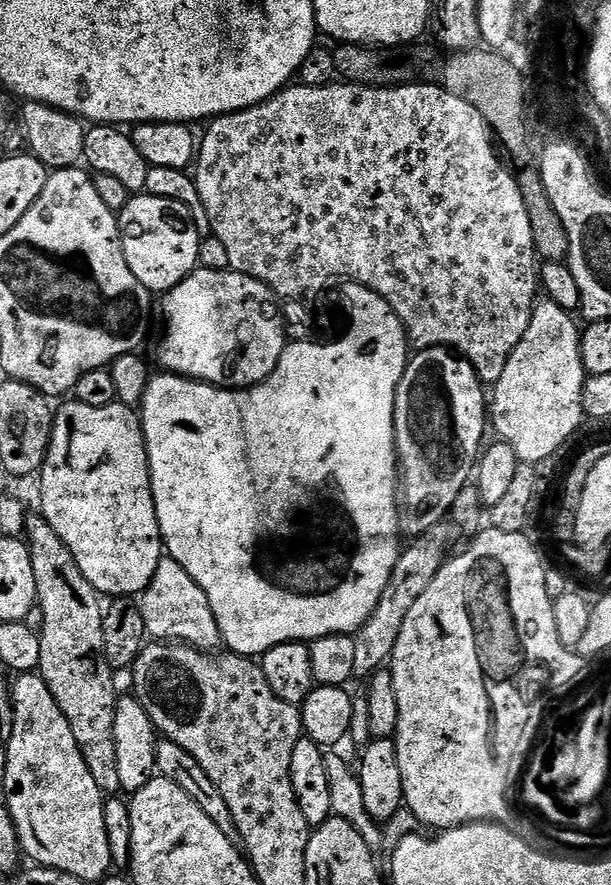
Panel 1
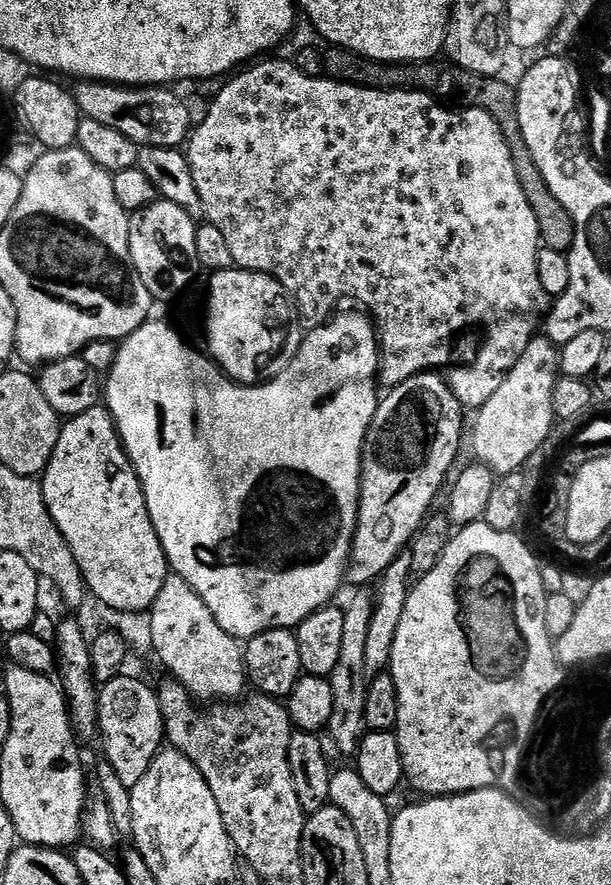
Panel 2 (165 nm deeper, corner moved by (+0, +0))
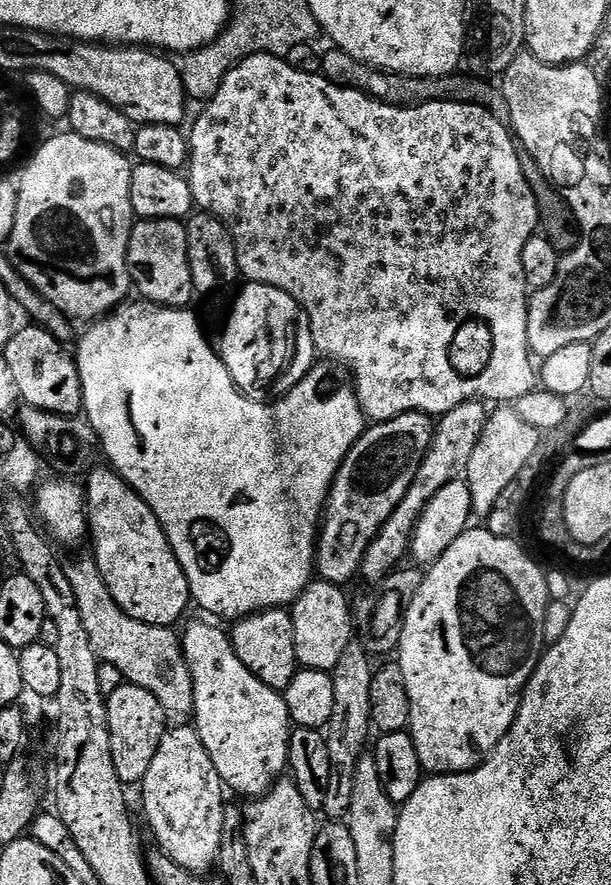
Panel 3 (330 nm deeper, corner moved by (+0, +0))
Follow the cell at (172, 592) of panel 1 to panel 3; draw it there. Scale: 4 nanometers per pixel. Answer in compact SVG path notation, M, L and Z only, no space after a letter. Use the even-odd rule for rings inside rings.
M200 620L182 632L182 647L184 660L192 675L194 690L194 706L192 712L196 721L194 727L202 746L210 754L214 762L214 770L218 770L225 789L237 792L247 798L259 798L285 775L284 767L290 764L290 733L294 727L288 714L288 704L277 689L266 686L257 678L251 669L244 664L232 644L232 637L227 631L223 632L216 624L207 624Z

